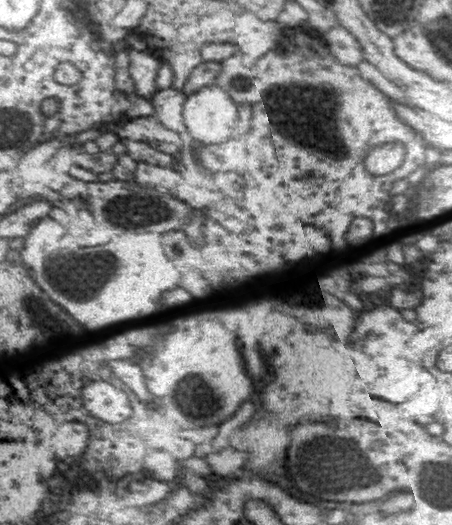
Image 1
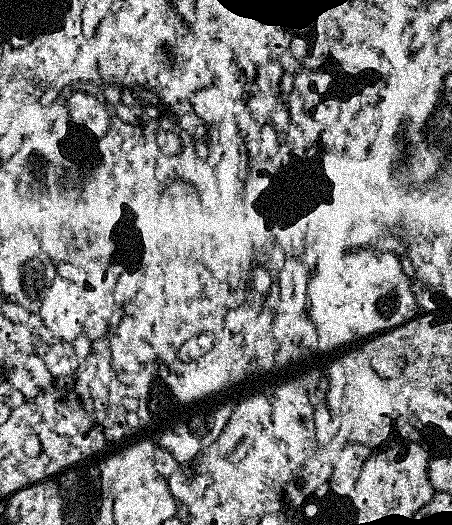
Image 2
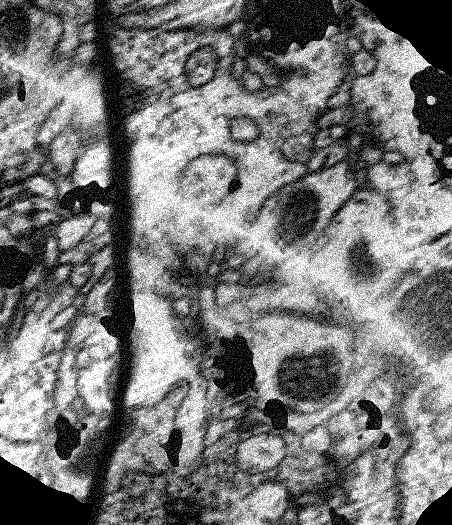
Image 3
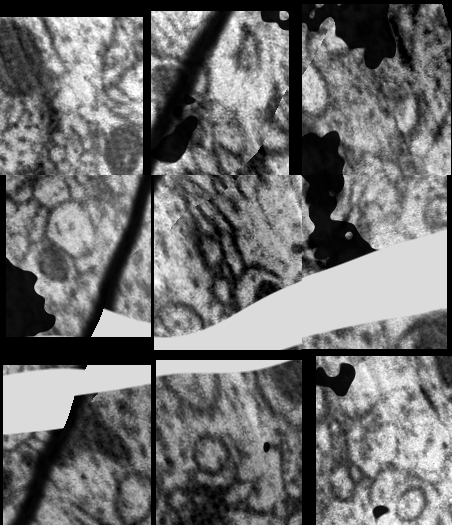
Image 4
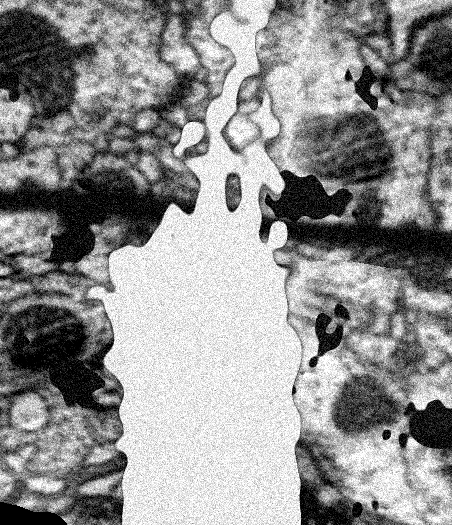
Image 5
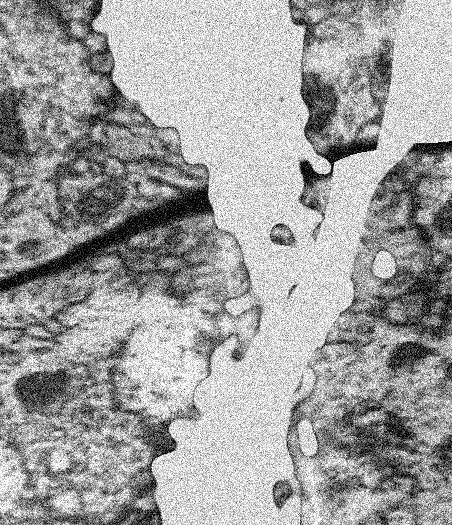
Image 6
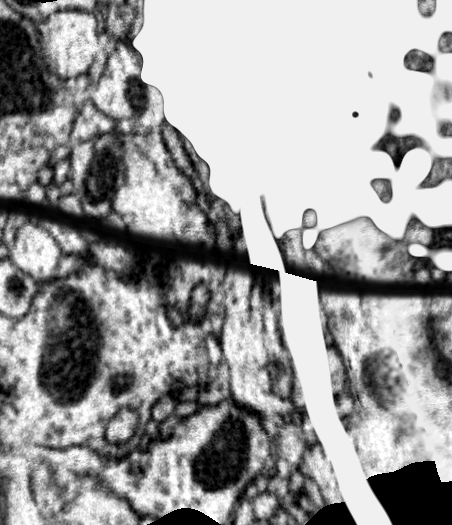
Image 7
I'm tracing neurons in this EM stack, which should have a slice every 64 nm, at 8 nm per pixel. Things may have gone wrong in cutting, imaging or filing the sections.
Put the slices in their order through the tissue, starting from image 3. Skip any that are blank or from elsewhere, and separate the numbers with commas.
3, 1, 4, 2, 6, 7, 5

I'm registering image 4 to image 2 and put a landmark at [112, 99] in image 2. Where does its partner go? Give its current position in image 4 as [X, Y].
[165, 511]

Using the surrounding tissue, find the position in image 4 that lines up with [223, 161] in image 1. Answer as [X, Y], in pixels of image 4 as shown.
[110, 227]

